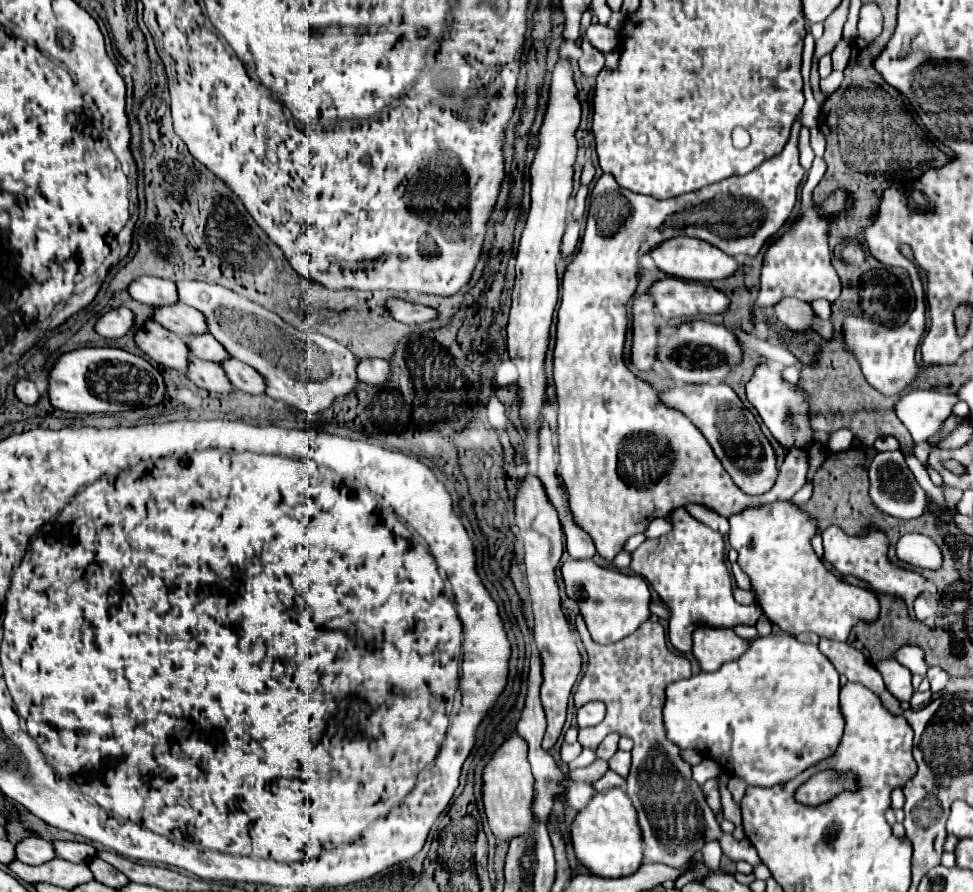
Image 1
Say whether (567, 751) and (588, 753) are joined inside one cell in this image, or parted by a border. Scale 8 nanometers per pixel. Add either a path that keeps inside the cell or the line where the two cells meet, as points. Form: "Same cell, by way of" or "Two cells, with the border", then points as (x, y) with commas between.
Two cells, with the border (569, 764), (572, 760), (575, 760), (581, 754), (583, 747)

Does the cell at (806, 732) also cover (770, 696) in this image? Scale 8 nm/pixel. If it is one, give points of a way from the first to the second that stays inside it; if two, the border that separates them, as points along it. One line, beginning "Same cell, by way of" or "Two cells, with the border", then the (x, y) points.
Same cell, by way of (789, 716)

